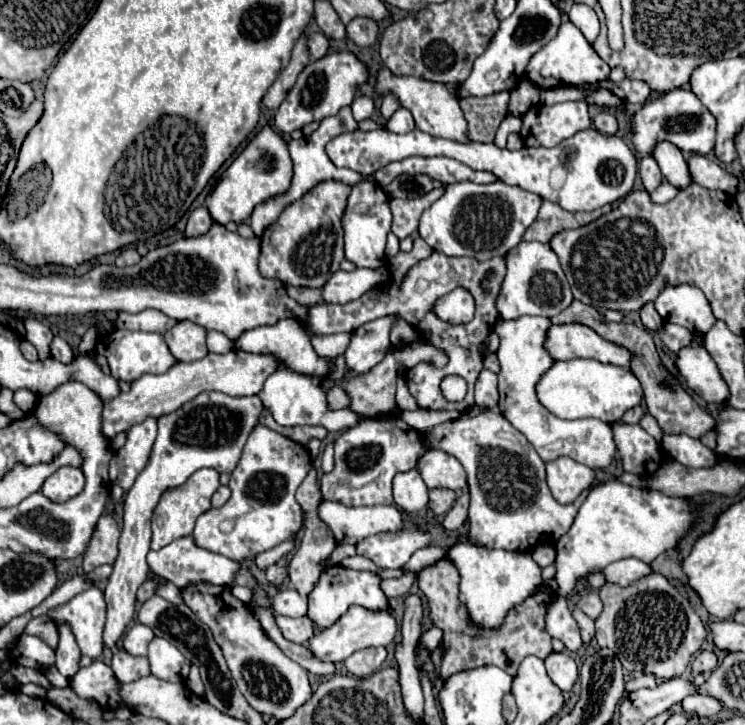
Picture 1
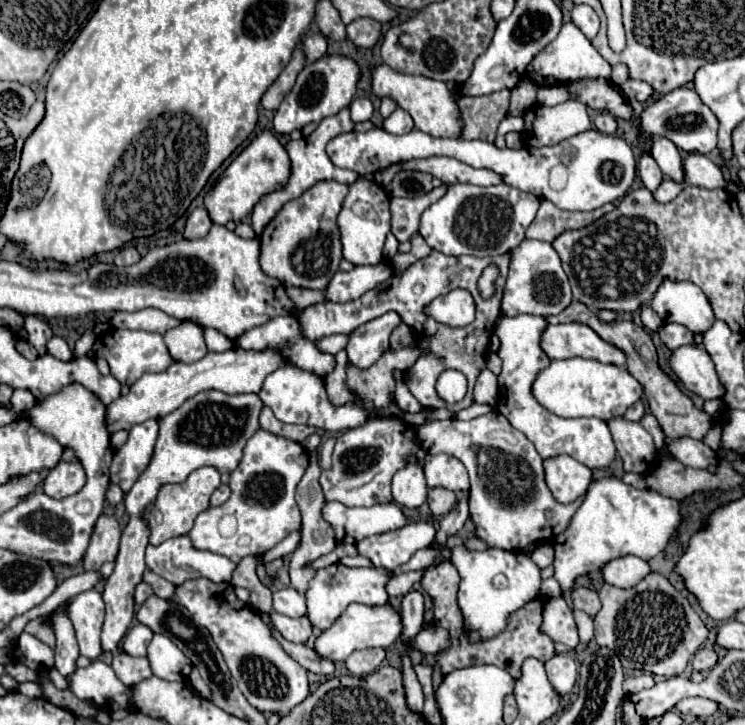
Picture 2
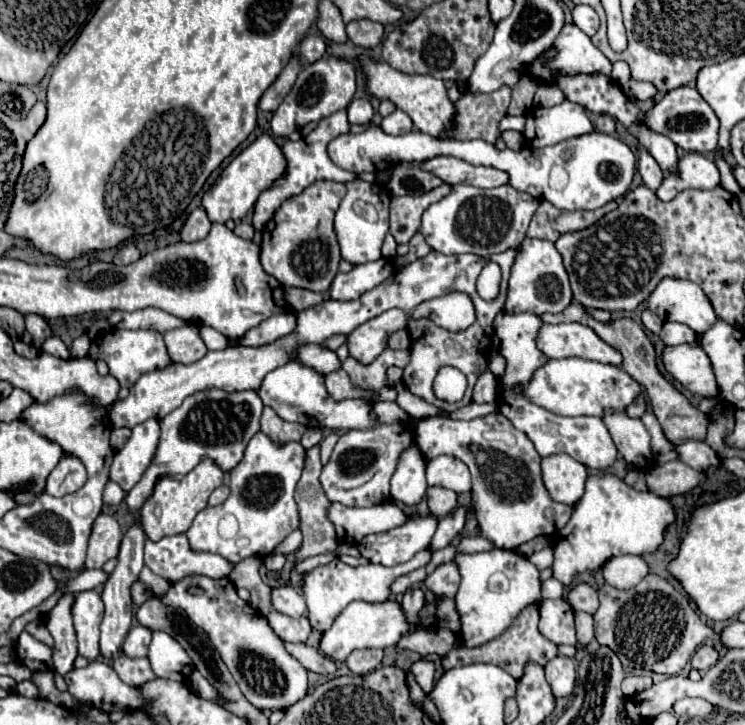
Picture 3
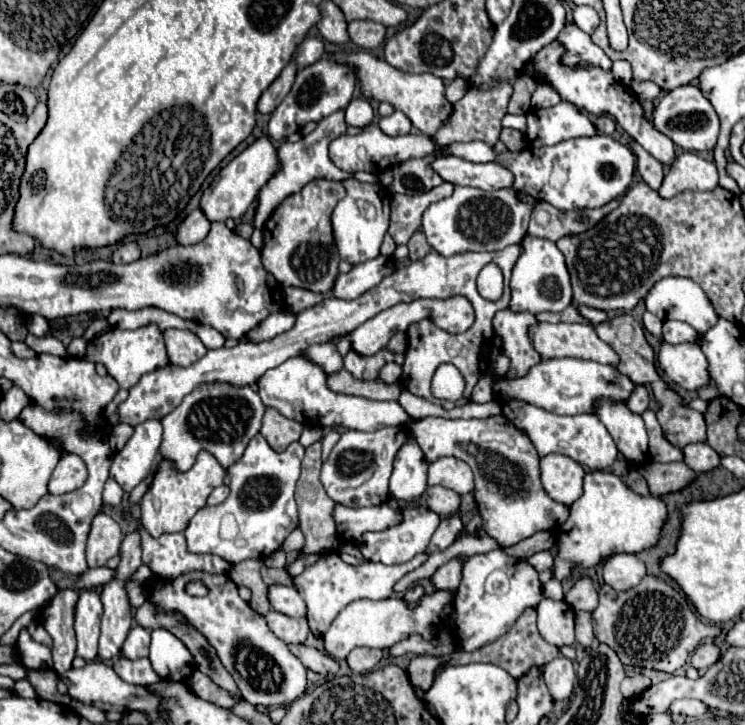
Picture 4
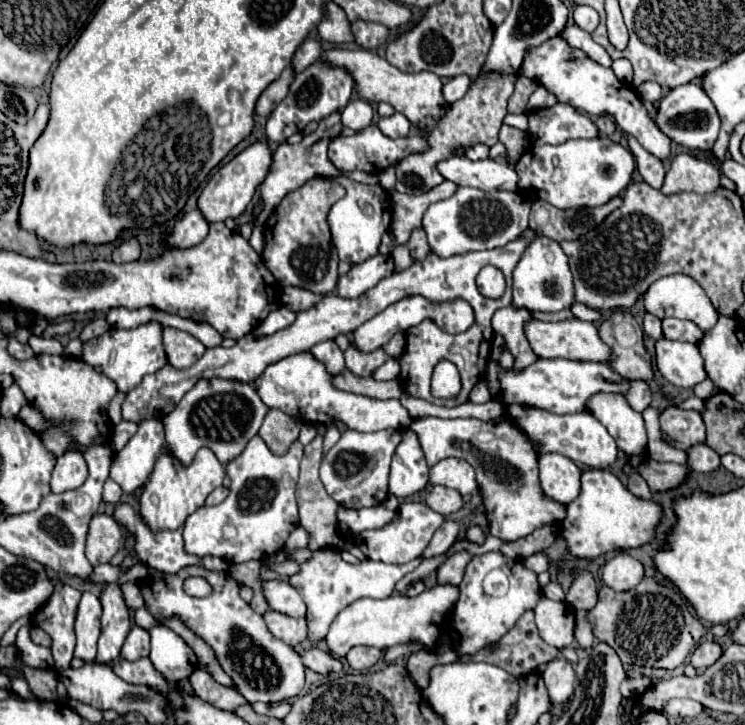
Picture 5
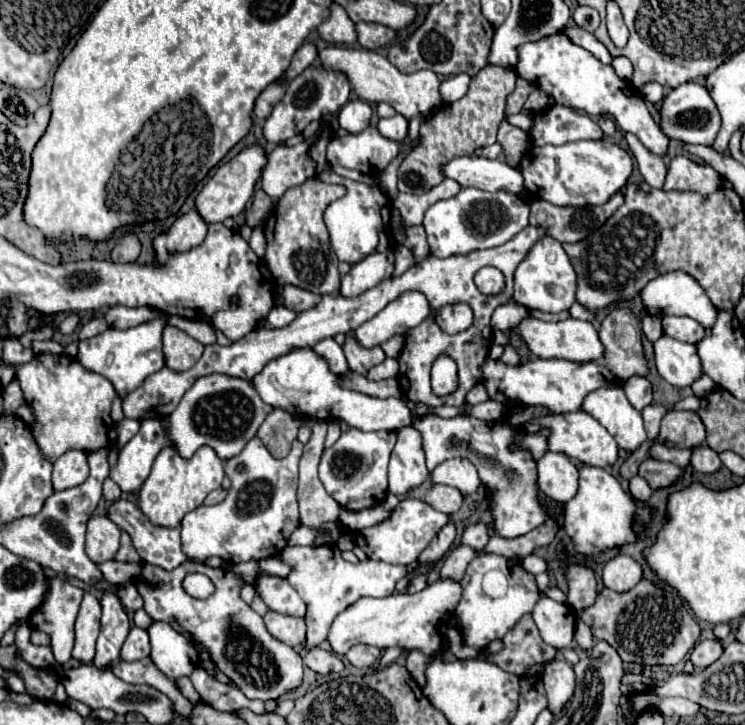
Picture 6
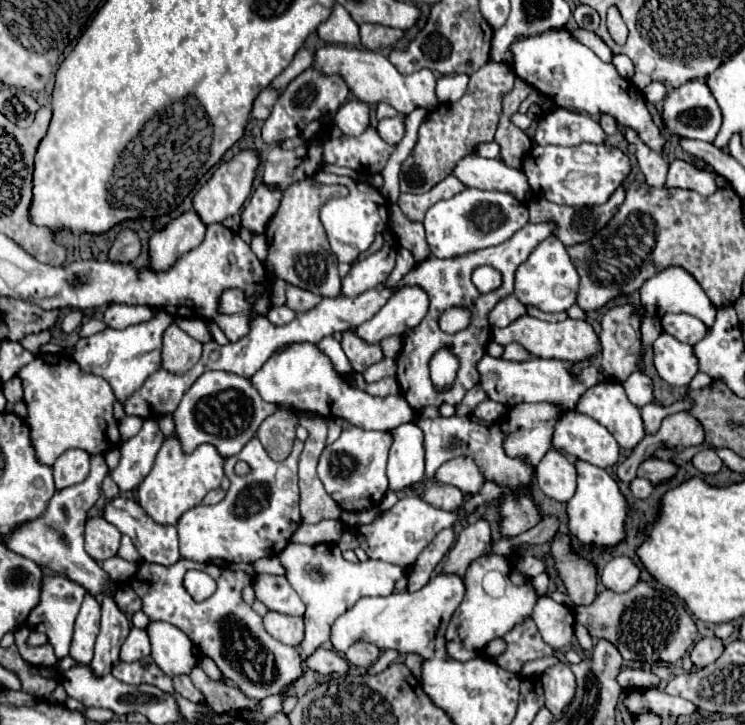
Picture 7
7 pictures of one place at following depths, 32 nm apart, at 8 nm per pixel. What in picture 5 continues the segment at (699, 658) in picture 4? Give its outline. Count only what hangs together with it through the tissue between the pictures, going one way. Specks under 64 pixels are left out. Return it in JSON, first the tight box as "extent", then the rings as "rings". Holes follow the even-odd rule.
{"extent":[690,642,722,672],"rings":[[[702,642],[696,646],[692,658],[690,658],[690,664],[700,672],[700,670],[706,670],[708,666],[712,666],[718,658],[720,658],[722,650],[716,642]]]}

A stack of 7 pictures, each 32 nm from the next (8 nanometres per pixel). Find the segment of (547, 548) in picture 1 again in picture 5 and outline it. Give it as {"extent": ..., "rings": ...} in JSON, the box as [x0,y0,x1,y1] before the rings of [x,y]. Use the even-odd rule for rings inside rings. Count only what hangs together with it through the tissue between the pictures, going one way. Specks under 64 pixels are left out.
{"extent":[524,552,550,574],"rings":[[[538,552],[538,554],[528,556],[528,558],[524,560],[524,564],[526,564],[528,568],[532,568],[536,574],[540,574],[540,572],[548,570],[548,566],[550,566],[550,556],[548,556],[546,552]]]}

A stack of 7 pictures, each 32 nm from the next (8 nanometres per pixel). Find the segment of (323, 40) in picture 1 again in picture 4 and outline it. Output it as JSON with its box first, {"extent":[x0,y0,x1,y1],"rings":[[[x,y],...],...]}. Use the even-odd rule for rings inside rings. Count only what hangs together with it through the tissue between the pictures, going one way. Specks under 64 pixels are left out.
{"extent":[296,36,324,68],"rings":[[[308,36],[308,38],[298,46],[298,52],[296,52],[298,68],[306,68],[308,64],[314,64],[314,62],[320,60],[322,56],[324,56],[324,42],[322,42],[320,38]]]}

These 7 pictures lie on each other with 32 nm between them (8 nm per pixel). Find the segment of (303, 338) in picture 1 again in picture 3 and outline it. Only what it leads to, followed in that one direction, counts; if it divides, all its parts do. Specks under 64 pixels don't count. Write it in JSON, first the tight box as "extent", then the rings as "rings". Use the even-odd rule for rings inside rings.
{"extent":[238,314,340,376],"rings":[[[276,314],[264,320],[260,326],[248,330],[238,342],[244,346],[260,348],[260,344],[272,344],[284,336],[290,336],[296,330],[296,314]],[[300,344],[298,350],[294,350],[294,360],[300,360],[300,364],[308,364],[308,368],[316,368],[322,376],[334,372],[340,362],[336,352],[326,350],[318,344]]]}

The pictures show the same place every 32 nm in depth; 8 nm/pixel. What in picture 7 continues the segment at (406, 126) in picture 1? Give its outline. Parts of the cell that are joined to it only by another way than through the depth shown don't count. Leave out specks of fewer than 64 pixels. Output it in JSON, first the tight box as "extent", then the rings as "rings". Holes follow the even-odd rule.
{"extent":[378,114,406,144],"rings":[[[402,114],[394,118],[384,118],[378,122],[378,134],[390,144],[398,144],[404,138],[404,132],[406,132],[406,124]]]}

